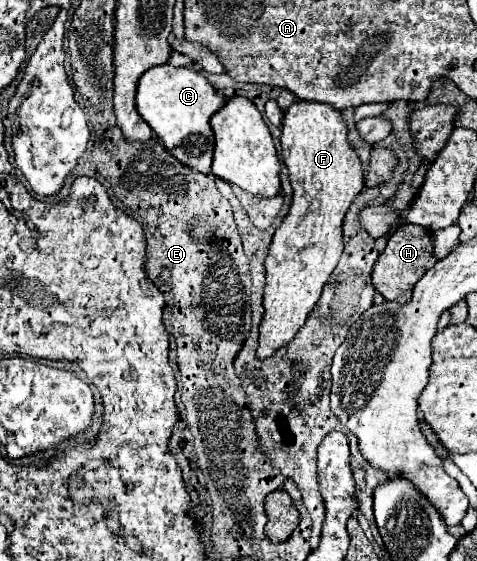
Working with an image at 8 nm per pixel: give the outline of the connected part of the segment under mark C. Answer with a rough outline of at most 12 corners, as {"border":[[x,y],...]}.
{"border":[[168,63],[138,81],[136,109],[170,155],[210,173],[210,117],[202,73]]}

